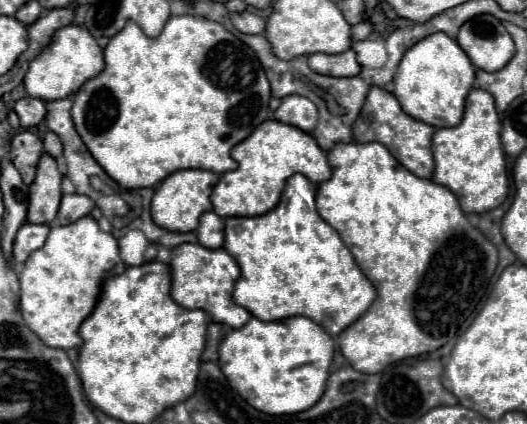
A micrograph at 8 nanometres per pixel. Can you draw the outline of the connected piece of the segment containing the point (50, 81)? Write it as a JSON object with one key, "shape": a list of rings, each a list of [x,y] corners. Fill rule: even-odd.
{"shape":[[[66,25],[52,35],[50,45],[30,63],[24,77],[24,89],[30,97],[42,99],[42,101],[64,99],[76,93],[86,79],[92,79],[102,69],[104,69],[102,49],[98,47],[90,31],[86,31],[86,27],[80,27],[80,25]]]}

